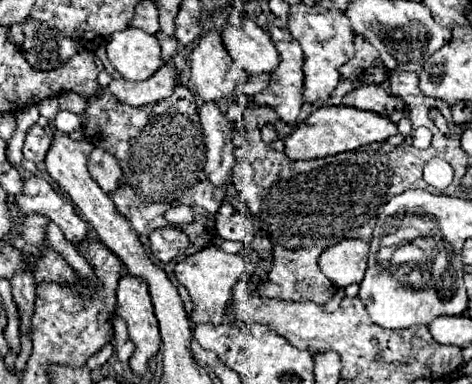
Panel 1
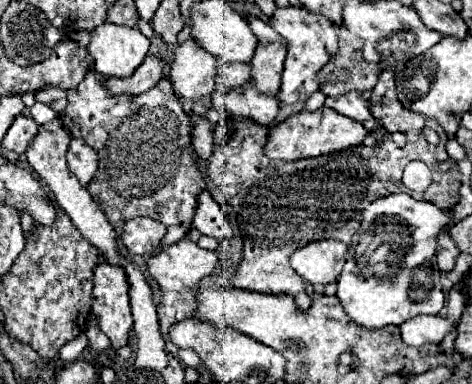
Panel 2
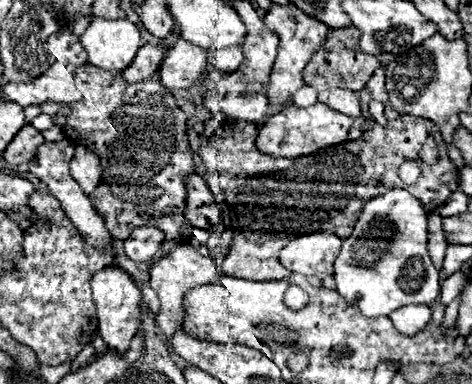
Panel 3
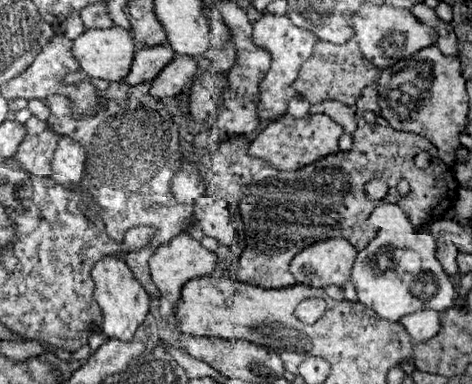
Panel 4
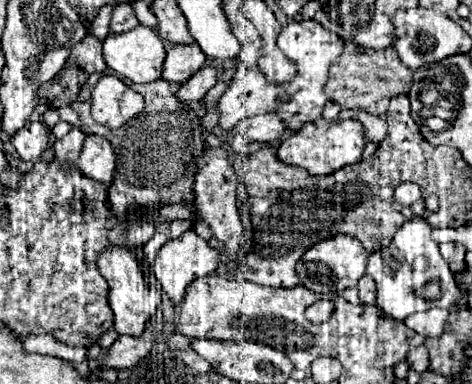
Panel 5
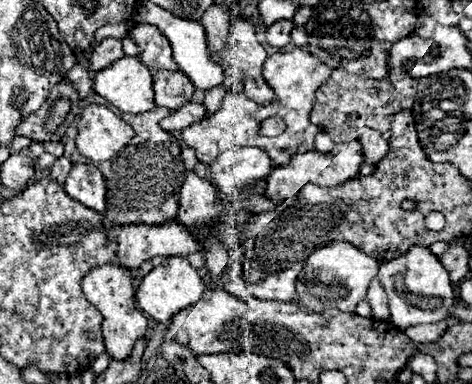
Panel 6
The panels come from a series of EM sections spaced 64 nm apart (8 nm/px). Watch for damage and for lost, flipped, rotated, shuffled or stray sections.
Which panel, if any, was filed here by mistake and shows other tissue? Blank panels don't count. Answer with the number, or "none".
none

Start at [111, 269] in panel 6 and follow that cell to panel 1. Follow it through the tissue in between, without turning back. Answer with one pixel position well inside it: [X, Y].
[134, 304]

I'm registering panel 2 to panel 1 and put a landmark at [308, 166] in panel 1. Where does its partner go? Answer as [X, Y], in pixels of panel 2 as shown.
[289, 164]

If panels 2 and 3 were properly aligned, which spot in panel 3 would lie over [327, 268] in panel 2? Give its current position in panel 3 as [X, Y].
[322, 260]

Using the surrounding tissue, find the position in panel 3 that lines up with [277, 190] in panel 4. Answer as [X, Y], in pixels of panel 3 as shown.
[282, 183]

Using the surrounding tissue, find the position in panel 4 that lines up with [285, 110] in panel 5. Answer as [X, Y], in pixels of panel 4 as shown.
[254, 108]

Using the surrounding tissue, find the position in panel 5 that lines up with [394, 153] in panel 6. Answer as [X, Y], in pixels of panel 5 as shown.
[390, 143]

